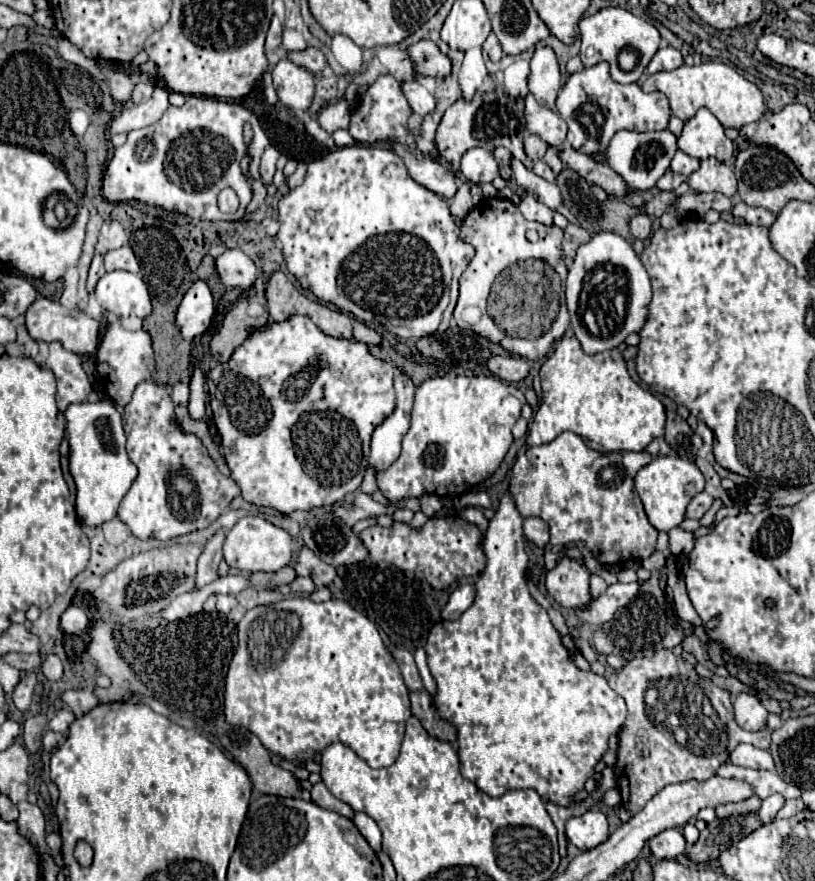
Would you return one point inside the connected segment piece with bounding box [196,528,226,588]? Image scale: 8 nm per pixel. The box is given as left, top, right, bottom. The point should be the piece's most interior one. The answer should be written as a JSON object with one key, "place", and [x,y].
{"place":[208,562]}

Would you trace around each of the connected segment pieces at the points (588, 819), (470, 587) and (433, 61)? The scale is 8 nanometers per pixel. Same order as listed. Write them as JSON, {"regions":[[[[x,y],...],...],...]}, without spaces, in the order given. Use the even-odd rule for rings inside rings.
{"regions":[[[[588,810],[584,816],[570,818],[566,824],[566,836],[570,844],[574,844],[578,850],[590,850],[598,844],[606,842],[610,836],[608,820],[598,810]]],[[[462,584],[452,594],[448,604],[442,608],[442,620],[458,620],[474,602],[476,584]]],[[[420,40],[418,44],[408,48],[410,58],[414,60],[416,68],[426,76],[448,76],[450,74],[450,60],[446,54],[440,52],[440,48],[430,40]]]]}

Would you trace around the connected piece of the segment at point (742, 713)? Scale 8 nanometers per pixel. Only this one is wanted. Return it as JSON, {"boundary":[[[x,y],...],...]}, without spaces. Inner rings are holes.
{"boundary":[[[738,694],[734,698],[734,712],[736,712],[736,722],[748,730],[766,730],[766,718],[768,710],[760,704],[760,700],[752,694]]]}

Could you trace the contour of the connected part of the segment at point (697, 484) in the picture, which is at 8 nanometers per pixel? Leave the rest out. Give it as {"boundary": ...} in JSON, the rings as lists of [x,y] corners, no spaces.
{"boundary":[[[671,454],[668,456],[658,456],[654,458],[648,466],[644,466],[636,478],[636,492],[640,494],[640,500],[644,504],[646,516],[650,520],[650,524],[656,530],[662,532],[670,532],[672,528],[676,528],[686,514],[686,506],[690,504],[690,500],[704,490],[704,476],[698,470],[696,464],[692,464],[690,460],[682,460],[680,456]]]}

